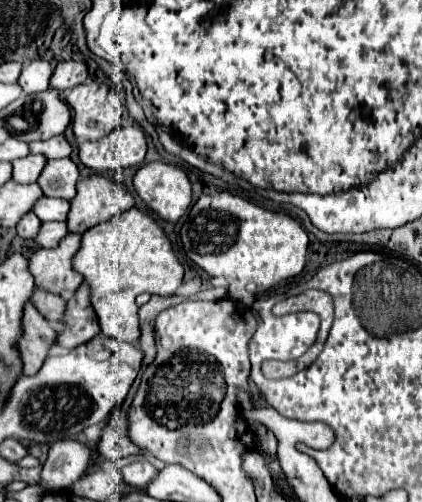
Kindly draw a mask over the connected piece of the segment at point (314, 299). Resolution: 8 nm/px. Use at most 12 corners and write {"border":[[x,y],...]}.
{"border":[[308,289],[288,297],[288,313],[314,311],[321,323],[310,349],[310,363],[320,355],[334,321],[332,297]]}

